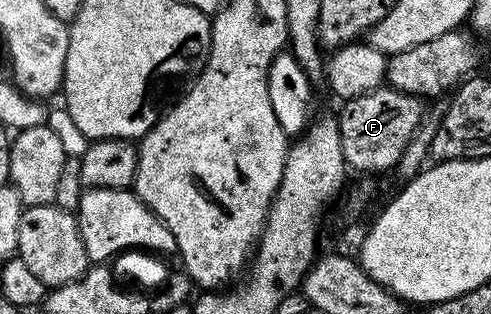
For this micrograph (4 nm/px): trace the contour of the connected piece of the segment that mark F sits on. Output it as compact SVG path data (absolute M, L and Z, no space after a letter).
M381 85L370 93L362 93L339 104L338 118L344 161L353 172L376 173L399 168L400 158L410 145L416 130L426 118L425 100L419 95L402 93L398 89Z

